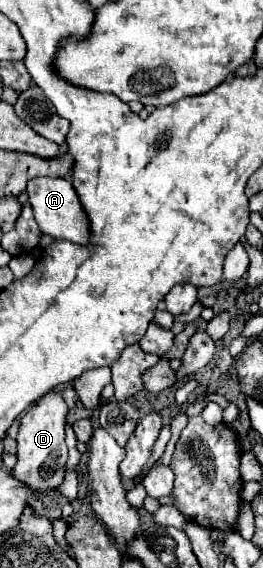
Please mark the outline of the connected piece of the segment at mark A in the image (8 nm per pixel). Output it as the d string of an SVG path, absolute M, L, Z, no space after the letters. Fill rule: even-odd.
M37 177L27 183L27 195L29 203L35 213L35 221L41 229L41 233L51 235L53 239L65 239L71 243L87 245L89 243L89 229L87 229L87 219L83 215L79 197L75 195L75 189L71 187L71 181L65 177Z

